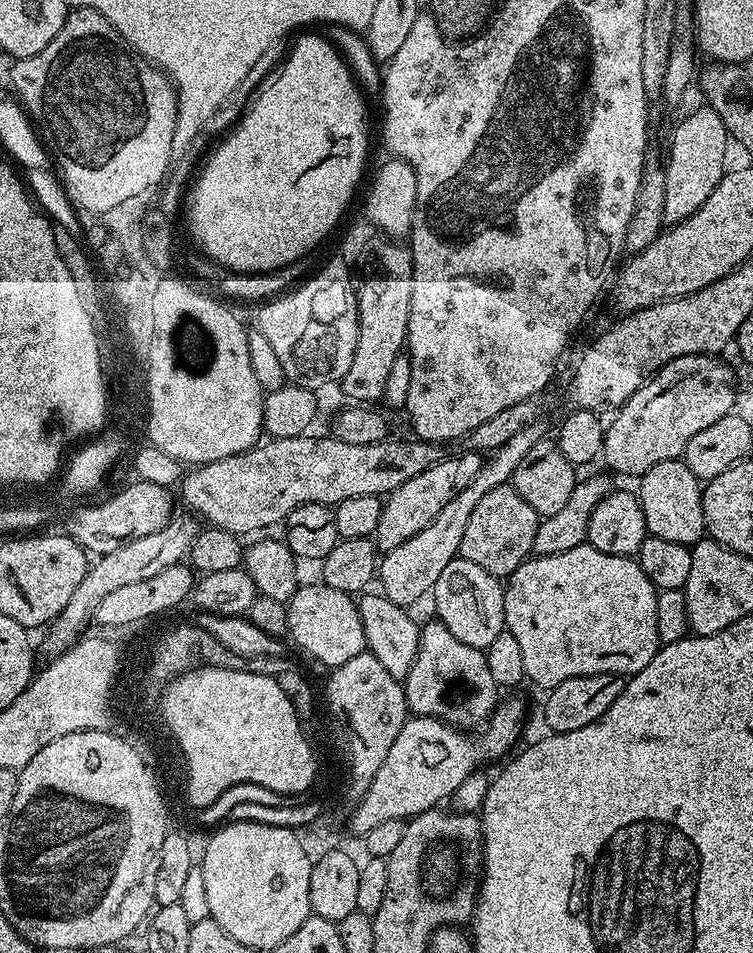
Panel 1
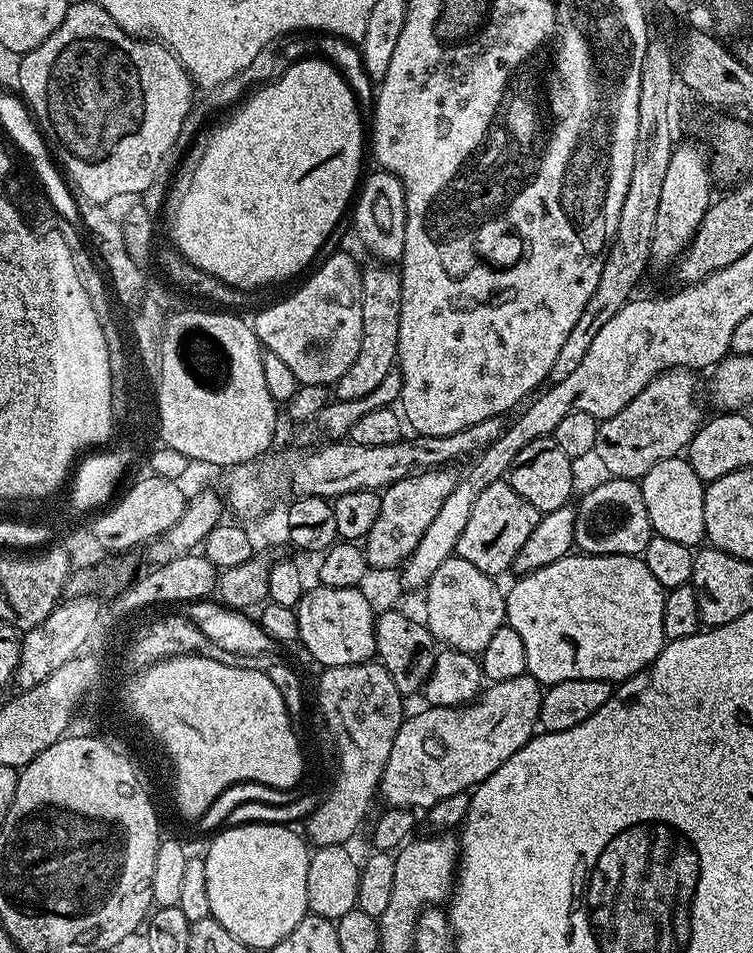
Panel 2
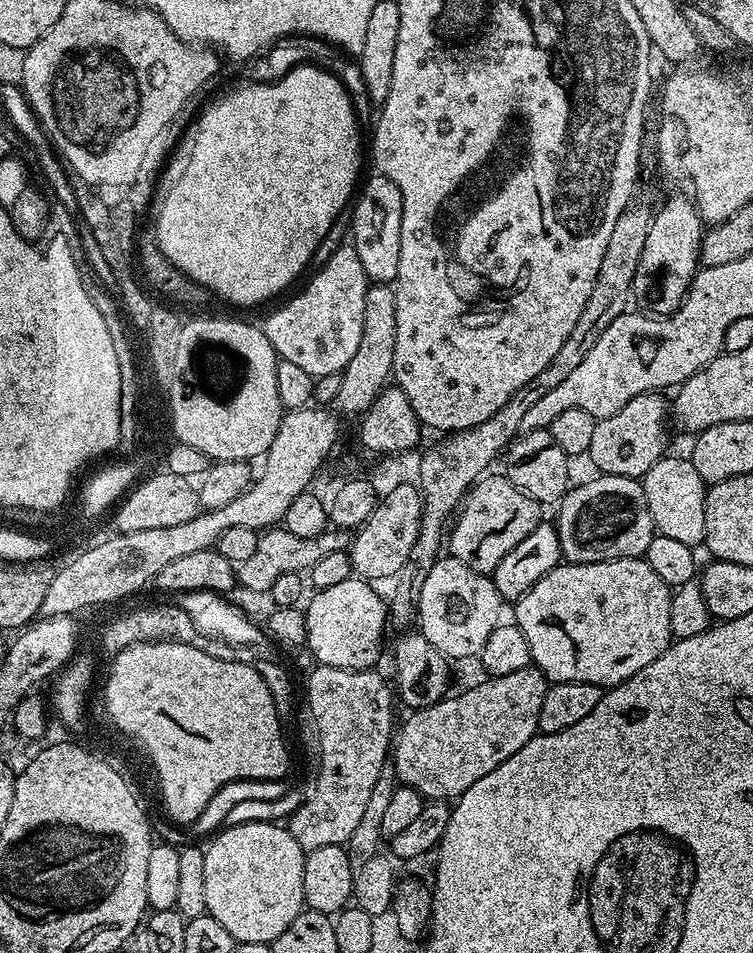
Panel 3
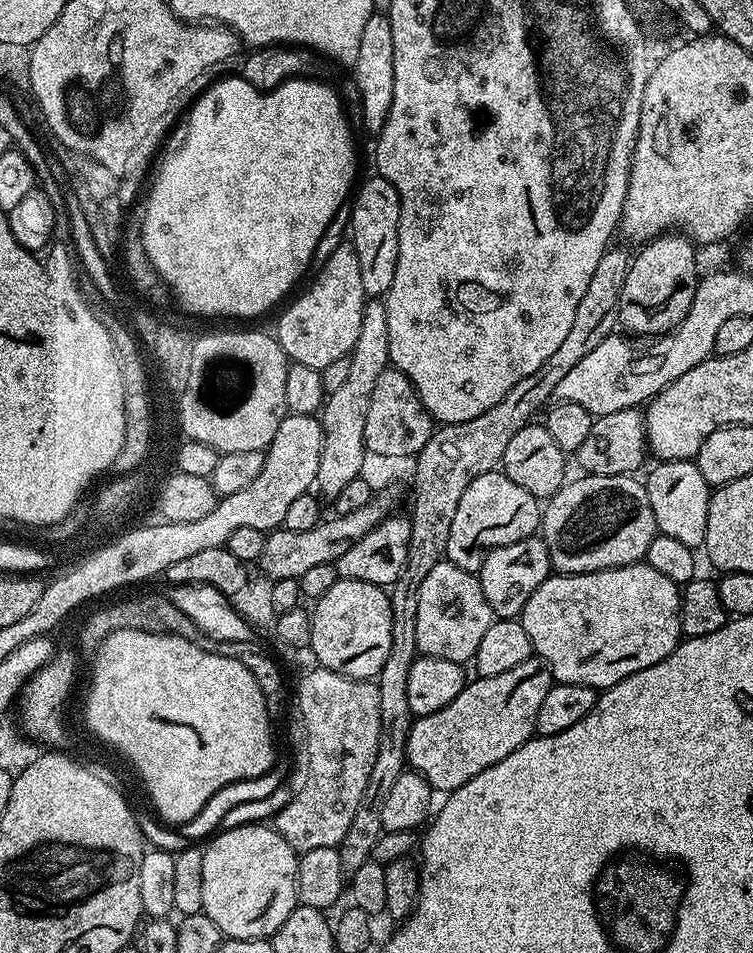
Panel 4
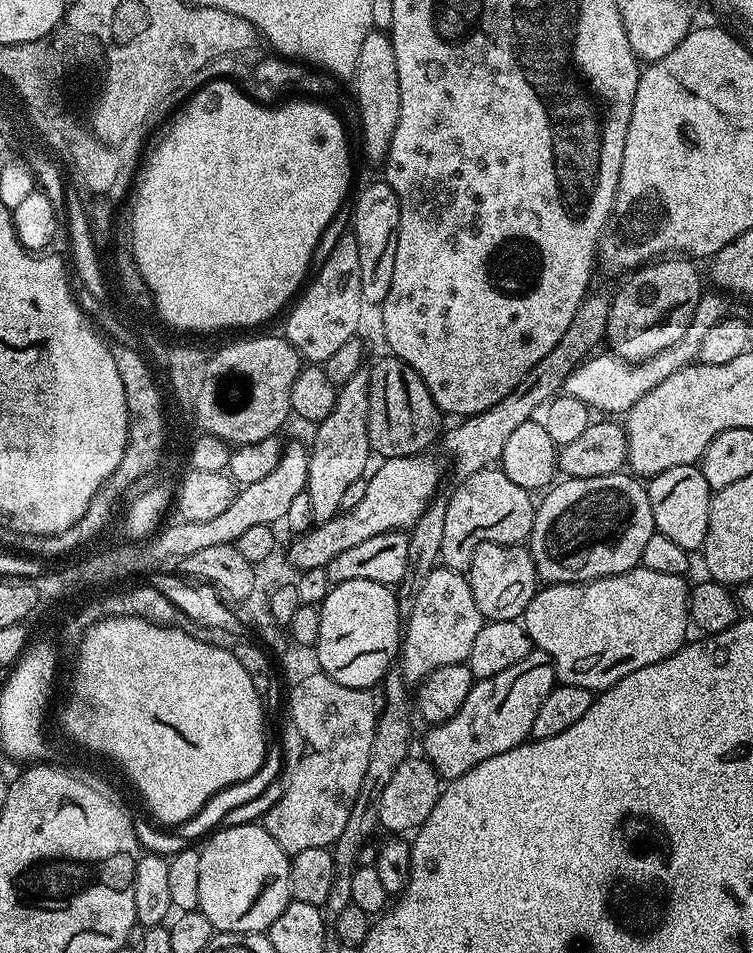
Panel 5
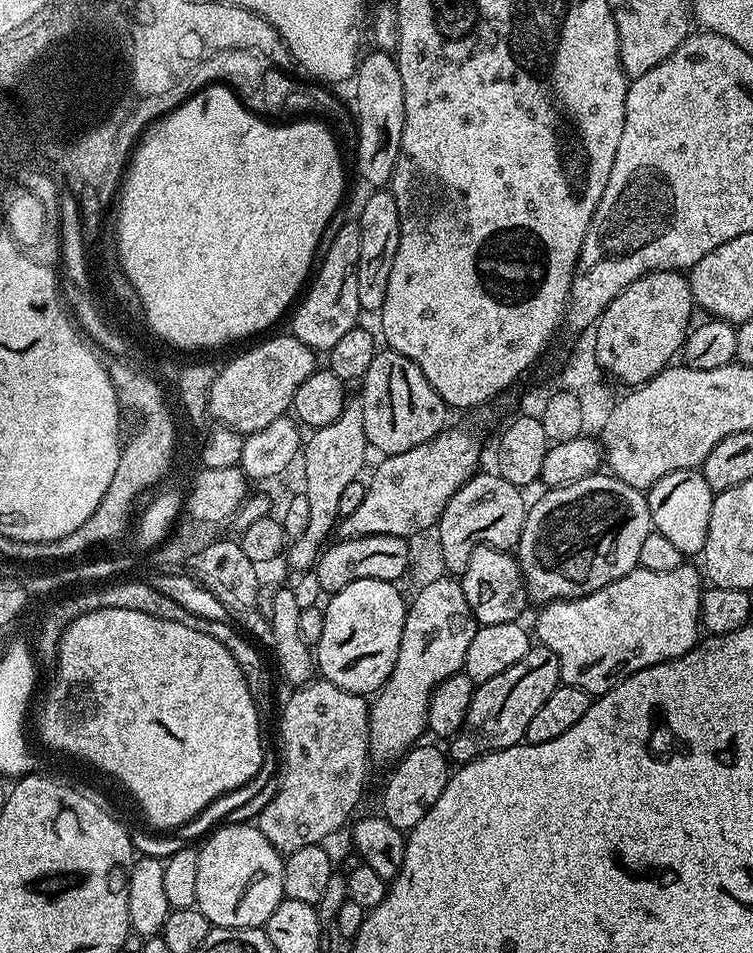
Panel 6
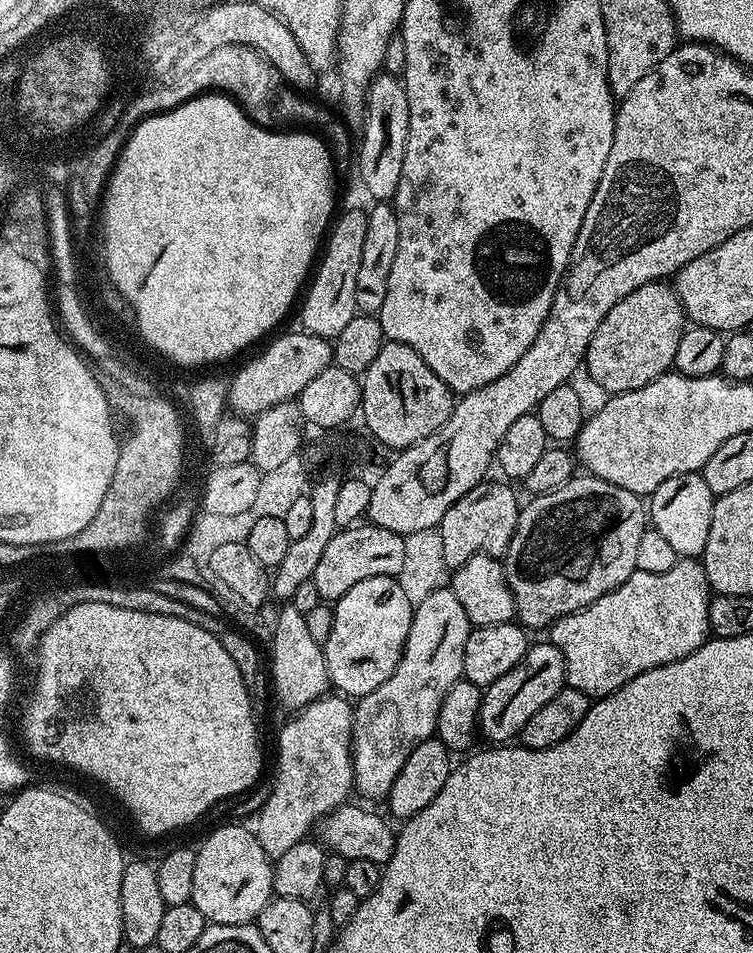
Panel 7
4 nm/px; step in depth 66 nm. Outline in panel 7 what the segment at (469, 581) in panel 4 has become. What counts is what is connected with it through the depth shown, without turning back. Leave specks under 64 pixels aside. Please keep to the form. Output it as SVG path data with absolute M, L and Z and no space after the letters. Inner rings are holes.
M440 587L420 604L412 614L410 634L404 643L398 666L378 690L359 697L352 710L352 778L357 793L383 801L388 795L402 762L422 742L433 739L442 698L464 674L466 638L473 625L462 610L462 602L454 598L451 587Z

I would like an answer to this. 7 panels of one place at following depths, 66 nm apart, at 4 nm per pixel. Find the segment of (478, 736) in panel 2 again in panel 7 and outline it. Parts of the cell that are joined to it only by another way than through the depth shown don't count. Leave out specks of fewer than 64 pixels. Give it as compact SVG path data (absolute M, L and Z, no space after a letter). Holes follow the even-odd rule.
M551 642L533 643L522 658L522 662L514 666L514 670L506 670L502 678L498 678L483 689L480 697L479 731L483 735L485 732L492 739L489 741L496 746L504 746L515 741L522 726L530 722L530 714L542 710L542 706L546 706L546 702L550 702L550 698L554 698L554 694L561 692L565 686L562 650L558 650L558 646Z

